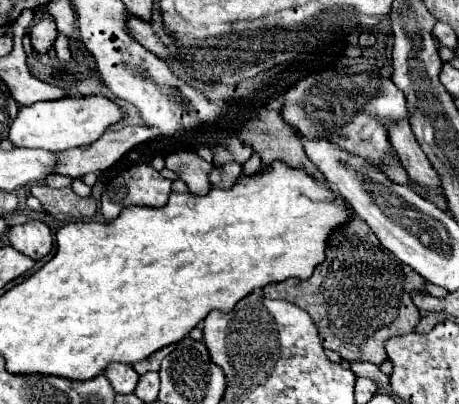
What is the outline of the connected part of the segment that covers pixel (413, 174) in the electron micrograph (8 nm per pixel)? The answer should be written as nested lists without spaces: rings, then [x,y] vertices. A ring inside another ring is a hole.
[[[400,120],[400,124],[392,124],[392,128],[388,128],[388,138],[390,138],[390,144],[394,146],[394,150],[398,152],[398,158],[402,162],[404,170],[408,172],[408,176],[412,180],[420,182],[424,188],[442,190],[440,178],[434,172],[432,164],[428,162],[426,154],[422,152],[420,144],[416,142],[408,120]]]

